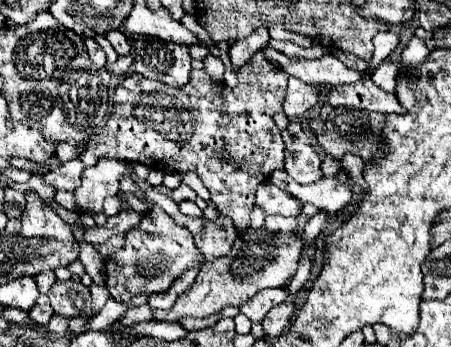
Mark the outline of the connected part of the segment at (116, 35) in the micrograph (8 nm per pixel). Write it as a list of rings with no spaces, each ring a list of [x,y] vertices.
[[[108,32],[106,40],[112,44],[112,48],[118,54],[130,54],[130,44],[128,44],[128,38],[124,36],[124,32]]]

